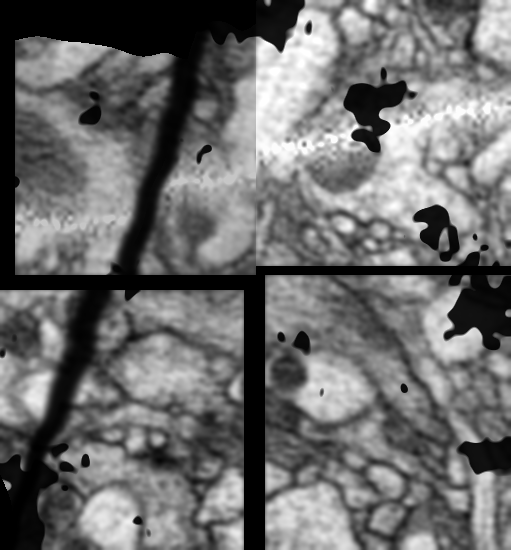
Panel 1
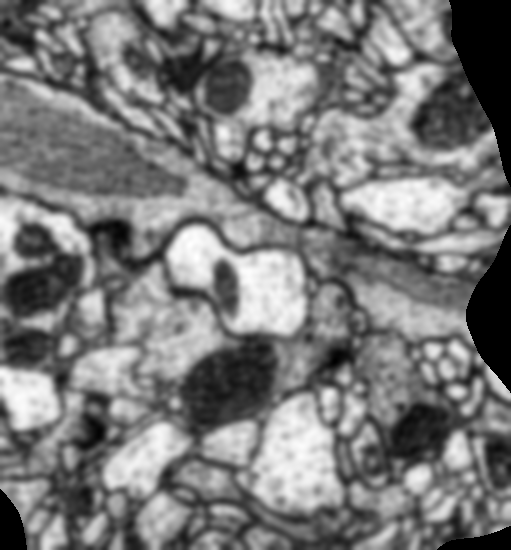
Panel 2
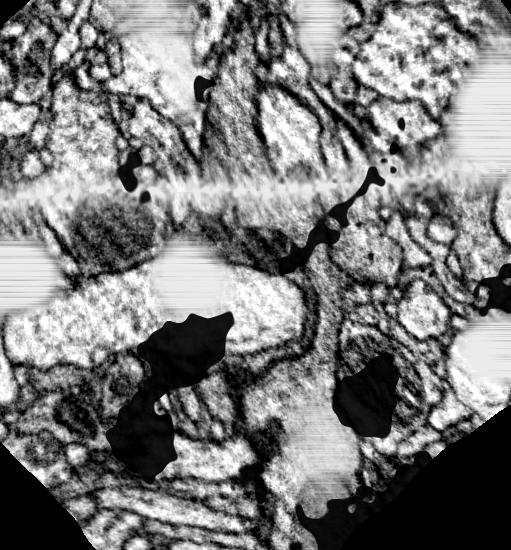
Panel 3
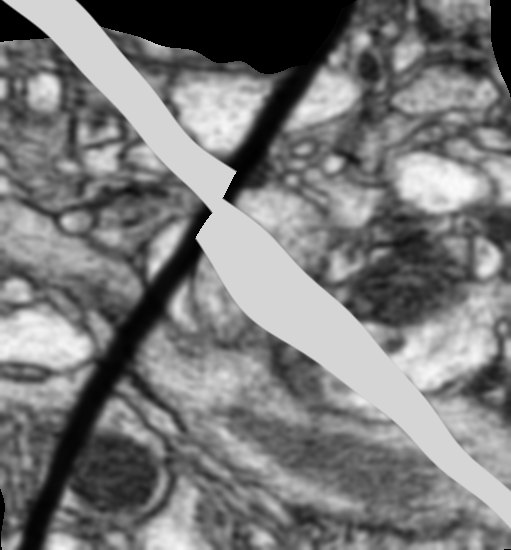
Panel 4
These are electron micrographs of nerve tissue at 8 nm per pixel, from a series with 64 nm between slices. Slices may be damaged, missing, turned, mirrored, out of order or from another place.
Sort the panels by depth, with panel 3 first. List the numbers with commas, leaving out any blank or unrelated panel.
3, 1, 4, 2

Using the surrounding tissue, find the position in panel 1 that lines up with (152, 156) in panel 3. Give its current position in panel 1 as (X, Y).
(367, 249)

